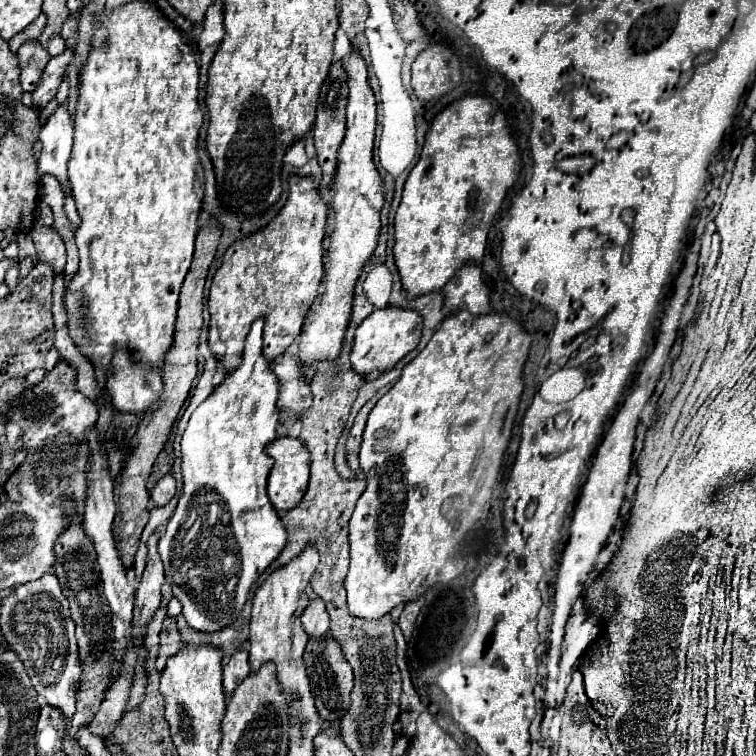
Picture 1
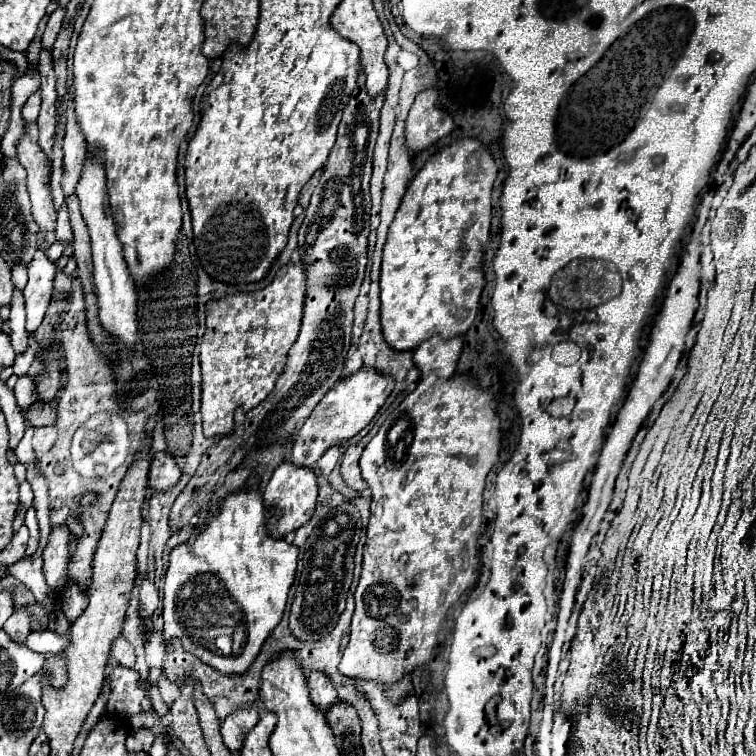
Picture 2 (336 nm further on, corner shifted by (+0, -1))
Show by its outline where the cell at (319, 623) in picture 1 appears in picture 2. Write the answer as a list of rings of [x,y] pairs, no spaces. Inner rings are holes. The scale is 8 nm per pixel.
[[[313,671],[307,677],[307,683],[309,683],[309,689],[311,689],[313,703],[317,703],[317,707],[321,711],[327,711],[329,705],[335,703],[335,699],[337,699],[337,691],[335,691],[331,679],[321,671]]]

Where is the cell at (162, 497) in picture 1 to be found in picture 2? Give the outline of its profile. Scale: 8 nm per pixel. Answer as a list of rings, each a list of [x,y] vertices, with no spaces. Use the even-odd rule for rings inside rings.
[[[155,453],[153,455],[149,473],[151,473],[149,475],[149,489],[151,491],[167,491],[181,477],[181,469],[177,467],[177,461],[167,453]]]

